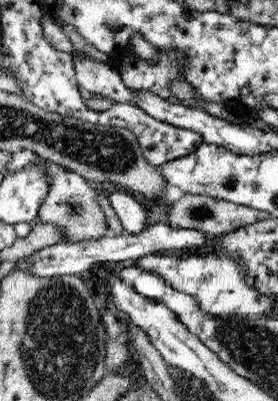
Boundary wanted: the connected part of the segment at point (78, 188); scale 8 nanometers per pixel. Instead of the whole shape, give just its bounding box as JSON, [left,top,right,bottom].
[34,160,111,243]

